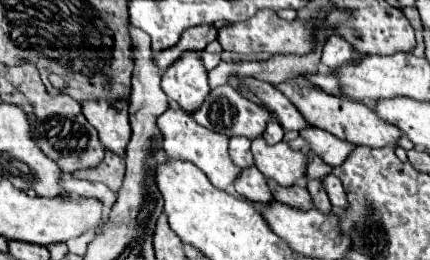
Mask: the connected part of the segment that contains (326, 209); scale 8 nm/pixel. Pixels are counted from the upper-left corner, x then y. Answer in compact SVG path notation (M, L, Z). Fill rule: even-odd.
M316 179L316 181L308 181L306 189L310 191L310 197L312 197L312 201L314 201L314 209L318 209L320 213L330 213L330 211L332 211L332 205L330 205L330 201L328 201L328 195L326 195L326 191L322 189L322 185L320 185L318 179Z

